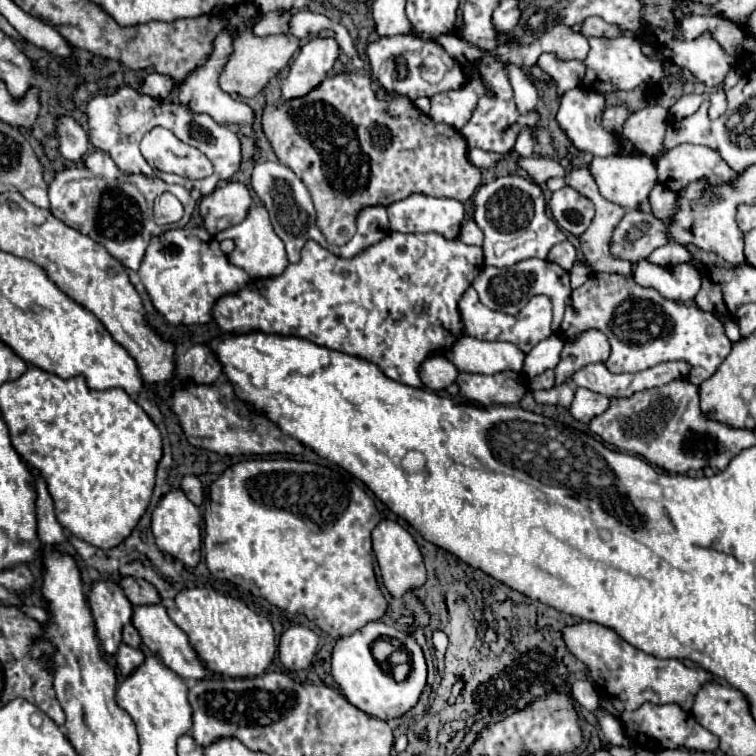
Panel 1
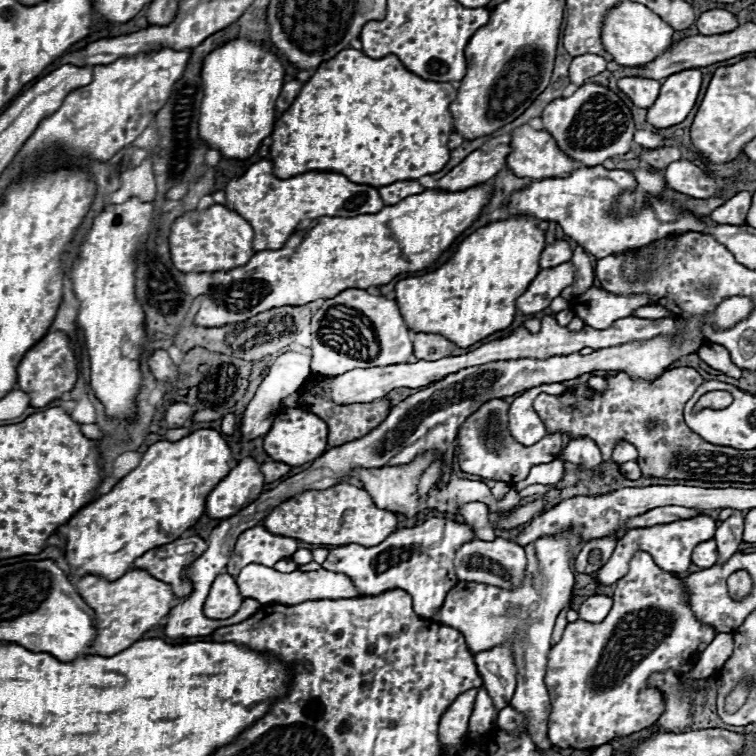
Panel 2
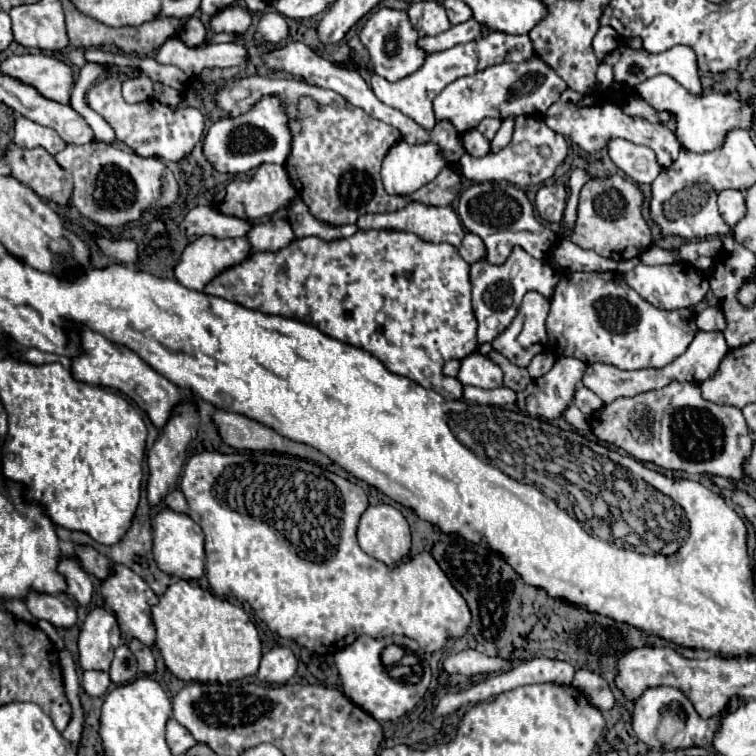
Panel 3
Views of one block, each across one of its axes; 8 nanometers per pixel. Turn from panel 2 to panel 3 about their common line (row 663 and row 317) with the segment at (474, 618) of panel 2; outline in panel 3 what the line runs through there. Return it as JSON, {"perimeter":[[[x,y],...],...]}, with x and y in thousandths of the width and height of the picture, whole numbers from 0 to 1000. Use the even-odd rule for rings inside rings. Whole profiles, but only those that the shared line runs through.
{"perimeter":[[[698,386],[685,407],[683,421],[677,423],[677,429],[659,442],[648,455],[656,466],[667,468],[677,481],[696,487],[698,476],[696,476],[696,463],[704,460],[706,455],[720,458],[722,450],[722,418],[728,410],[728,397],[720,394],[712,386]]]}

